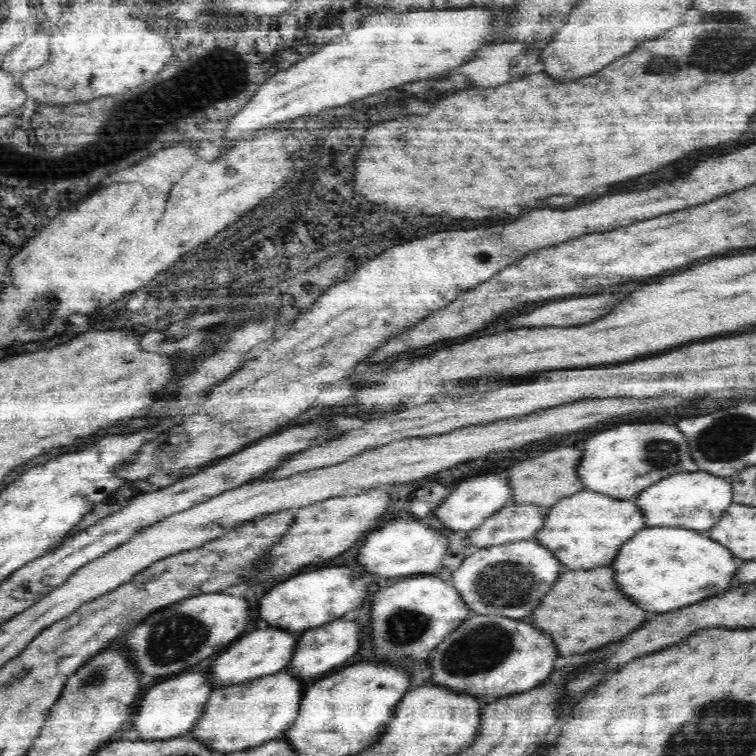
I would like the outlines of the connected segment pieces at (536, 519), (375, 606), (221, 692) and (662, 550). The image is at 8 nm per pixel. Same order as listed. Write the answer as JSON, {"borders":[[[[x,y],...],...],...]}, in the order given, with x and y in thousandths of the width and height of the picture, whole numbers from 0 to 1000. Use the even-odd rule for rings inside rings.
{"borders":[[[[676,665],[642,687],[630,700],[619,705],[624,725],[653,722],[671,717],[706,713],[720,688],[725,672],[702,667]]],[[[548,762],[516,778],[503,780],[491,799],[491,840],[495,860],[503,870],[545,870],[558,873],[589,844],[593,844],[616,817],[622,803],[599,772],[577,762]]],[[[384,886],[331,902],[284,911],[251,971],[286,996],[312,996],[370,979],[397,940],[402,914],[397,898]]],[[[870,696],[847,701],[820,725],[812,754],[820,780],[839,799],[857,810],[882,811],[963,782],[976,757],[978,743],[971,743],[971,738],[966,726],[929,705]]]]}

